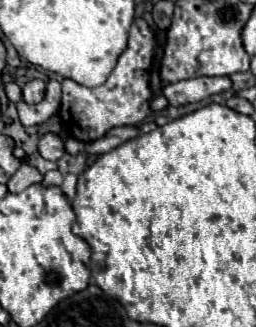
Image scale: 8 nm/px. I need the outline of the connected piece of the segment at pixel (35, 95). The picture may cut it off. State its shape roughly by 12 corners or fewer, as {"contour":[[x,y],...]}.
{"contour":[[31,80],[23,88],[23,100],[37,104],[45,96],[45,82]]}

